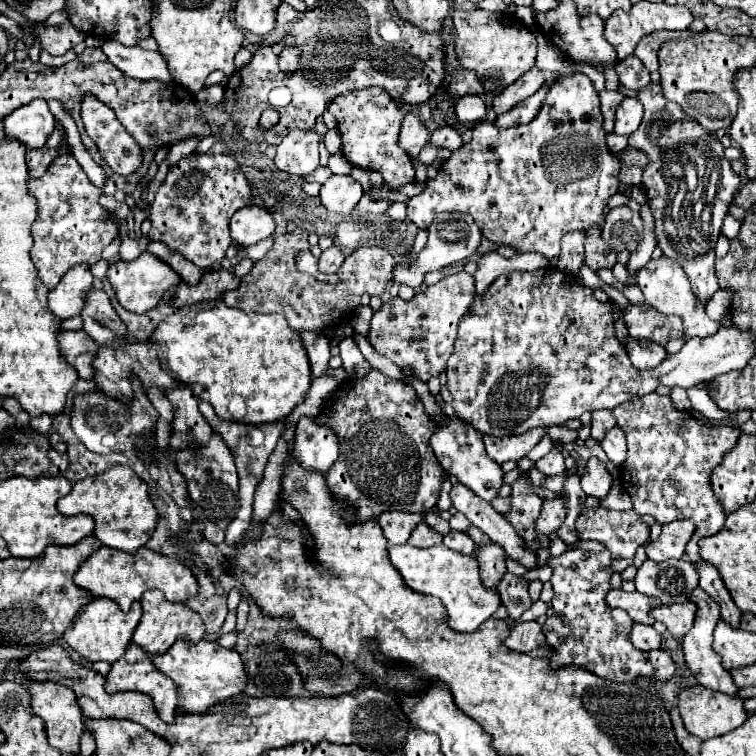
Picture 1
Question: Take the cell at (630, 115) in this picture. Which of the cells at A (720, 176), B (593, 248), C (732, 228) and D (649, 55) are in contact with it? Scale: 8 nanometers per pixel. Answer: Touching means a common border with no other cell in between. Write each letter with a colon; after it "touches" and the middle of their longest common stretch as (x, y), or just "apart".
A: touches (641, 117)
B: apart
C: apart
D: apart

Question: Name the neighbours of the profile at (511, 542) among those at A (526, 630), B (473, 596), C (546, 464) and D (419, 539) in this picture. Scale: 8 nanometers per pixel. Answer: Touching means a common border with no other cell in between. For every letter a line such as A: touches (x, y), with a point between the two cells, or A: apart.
A: apart
B: apart
C: apart
D: apart

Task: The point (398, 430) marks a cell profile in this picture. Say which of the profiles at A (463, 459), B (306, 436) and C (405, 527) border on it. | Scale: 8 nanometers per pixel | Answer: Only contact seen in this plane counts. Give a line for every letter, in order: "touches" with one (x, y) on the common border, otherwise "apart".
A: touches (433, 450)
B: touches (337, 440)
C: touches (400, 510)

